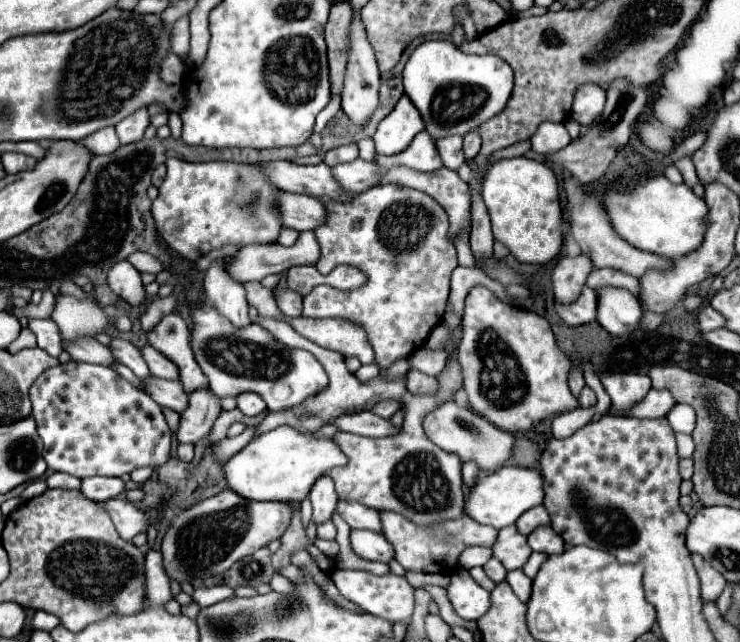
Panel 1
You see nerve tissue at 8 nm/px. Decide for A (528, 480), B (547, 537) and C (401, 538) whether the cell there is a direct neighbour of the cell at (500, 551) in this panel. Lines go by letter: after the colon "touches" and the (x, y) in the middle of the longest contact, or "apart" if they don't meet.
A: touches (506, 526)
B: touches (528, 544)
C: touches (495, 539)

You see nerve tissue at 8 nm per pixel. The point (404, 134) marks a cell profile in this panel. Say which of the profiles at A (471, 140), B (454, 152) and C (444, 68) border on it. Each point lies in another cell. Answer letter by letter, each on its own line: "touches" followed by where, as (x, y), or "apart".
A: apart
B: apart
C: touches (415, 108)

